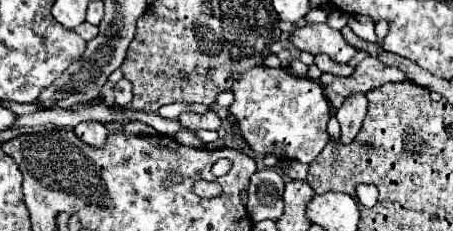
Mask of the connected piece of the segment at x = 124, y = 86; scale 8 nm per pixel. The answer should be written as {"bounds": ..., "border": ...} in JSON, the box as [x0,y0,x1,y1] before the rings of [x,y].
{"bounds":[113,79,131,105],"border":[[[121,79],[117,85],[115,85],[115,89],[113,89],[113,93],[115,93],[115,103],[117,105],[127,105],[129,101],[131,101],[131,83],[127,81],[127,79]]]}

